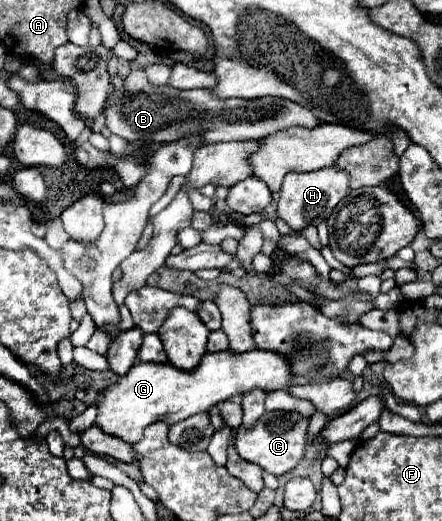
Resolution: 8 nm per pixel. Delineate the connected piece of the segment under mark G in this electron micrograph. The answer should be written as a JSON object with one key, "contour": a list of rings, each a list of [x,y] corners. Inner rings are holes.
{"contour":[[[253,350],[253,352],[245,352],[245,354],[233,354],[233,352],[225,352],[225,354],[205,354],[199,368],[193,372],[183,372],[177,370],[173,364],[169,366],[157,366],[157,364],[149,364],[149,362],[139,362],[135,364],[127,376],[119,378],[115,384],[107,386],[105,390],[101,390],[97,394],[97,418],[95,418],[95,426],[101,428],[105,434],[123,438],[129,444],[135,444],[143,438],[143,430],[149,424],[155,422],[167,422],[167,424],[177,424],[193,414],[199,412],[207,412],[211,406],[229,400],[235,394],[243,394],[255,386],[273,392],[273,390],[287,390],[291,386],[293,380],[293,372],[289,370],[289,362],[285,356],[281,354],[273,354],[273,352],[265,352],[265,350]]]}

